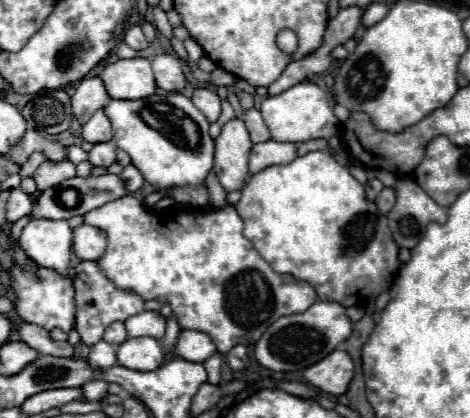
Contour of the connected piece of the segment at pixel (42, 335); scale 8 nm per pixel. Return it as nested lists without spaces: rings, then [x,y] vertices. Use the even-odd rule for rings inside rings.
[[[20,322],[18,326],[20,338],[34,350],[38,350],[42,356],[60,356],[70,358],[74,354],[74,348],[70,342],[56,342],[50,338],[50,332],[28,322]]]

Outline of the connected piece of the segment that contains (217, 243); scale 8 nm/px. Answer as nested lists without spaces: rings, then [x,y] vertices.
[[[134,196],[118,198],[94,212],[84,216],[86,224],[98,226],[106,232],[110,240],[110,250],[96,260],[100,272],[124,292],[138,294],[142,300],[156,300],[168,304],[176,316],[182,330],[206,332],[220,354],[226,354],[236,344],[254,344],[270,324],[278,318],[294,312],[306,312],[316,300],[316,292],[308,282],[300,282],[292,276],[282,276],[272,270],[272,266],[254,250],[252,242],[242,234],[242,218],[234,206],[224,206],[220,210],[180,210],[174,208],[174,216],[166,212],[156,212],[136,200]]]

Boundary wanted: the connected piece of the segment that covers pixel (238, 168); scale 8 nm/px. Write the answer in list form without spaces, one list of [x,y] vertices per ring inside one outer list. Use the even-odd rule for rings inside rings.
[[[240,118],[226,122],[220,136],[216,138],[216,158],[214,158],[214,170],[226,192],[240,190],[246,184],[250,148],[252,142],[246,124]]]

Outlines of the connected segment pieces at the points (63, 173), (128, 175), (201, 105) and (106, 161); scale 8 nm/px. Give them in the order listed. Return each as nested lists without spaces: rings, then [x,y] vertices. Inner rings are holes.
[[[64,160],[62,164],[42,164],[36,174],[34,174],[34,180],[36,180],[36,186],[38,190],[46,190],[54,184],[60,184],[62,180],[68,180],[68,178],[74,178],[76,176],[76,166],[70,162],[70,160]]]
[[[128,164],[120,176],[124,178],[124,182],[126,182],[126,190],[128,190],[130,194],[136,192],[136,190],[144,184],[144,176],[142,176],[140,170],[138,170],[136,166],[132,166],[132,164]]]
[[[196,88],[192,96],[194,106],[206,116],[208,122],[216,122],[220,116],[220,98],[210,88]]]
[[[102,142],[102,144],[96,144],[92,150],[90,150],[90,162],[94,166],[104,166],[108,168],[110,164],[116,162],[116,144],[114,142]]]

